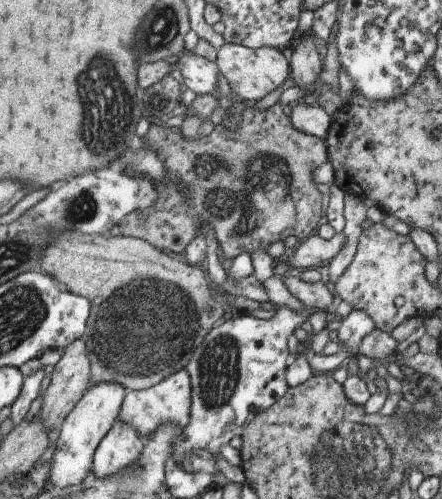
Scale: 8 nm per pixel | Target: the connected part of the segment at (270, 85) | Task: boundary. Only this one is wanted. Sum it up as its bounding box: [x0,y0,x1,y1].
[216,44,290,102]

